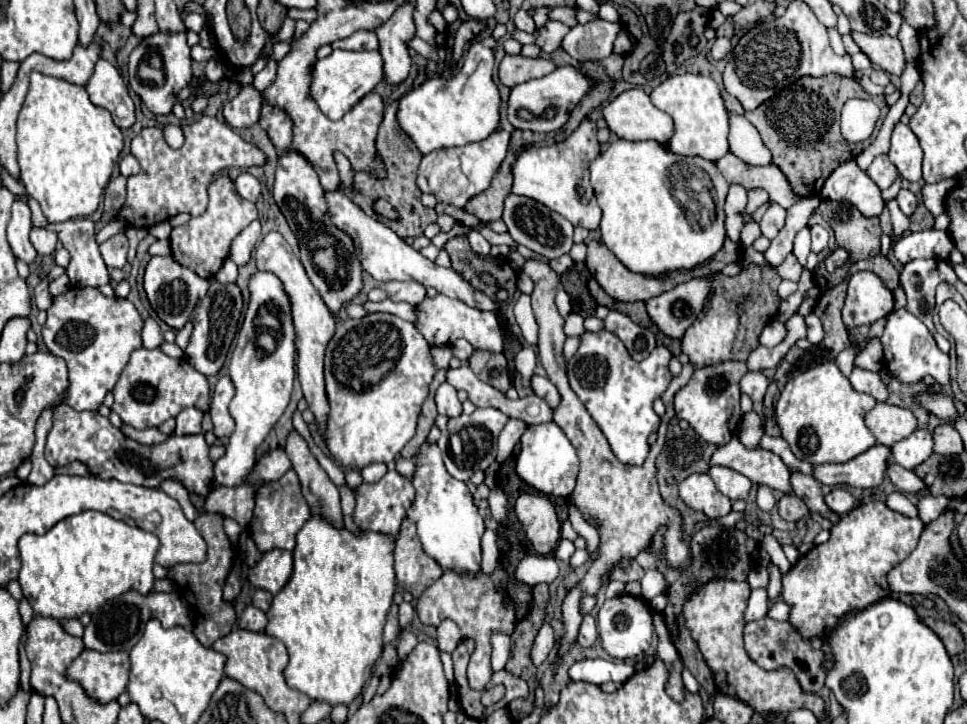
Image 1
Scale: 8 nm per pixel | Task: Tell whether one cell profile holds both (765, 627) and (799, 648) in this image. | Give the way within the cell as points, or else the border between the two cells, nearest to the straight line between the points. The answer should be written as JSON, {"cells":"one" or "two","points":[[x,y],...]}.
{"cells":"one","points":[[780,643]]}

